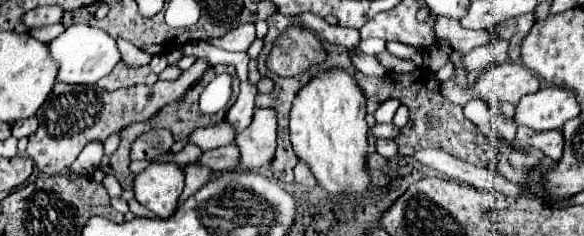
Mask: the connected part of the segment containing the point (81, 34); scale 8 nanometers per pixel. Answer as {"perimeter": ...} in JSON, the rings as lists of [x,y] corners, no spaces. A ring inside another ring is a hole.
{"perimeter":[[[78,23],[68,27],[62,35],[48,43],[50,57],[58,63],[58,79],[60,83],[72,85],[94,85],[98,79],[106,77],[116,63],[120,63],[120,53],[116,49],[114,37],[106,31],[90,27],[86,23]]]}

